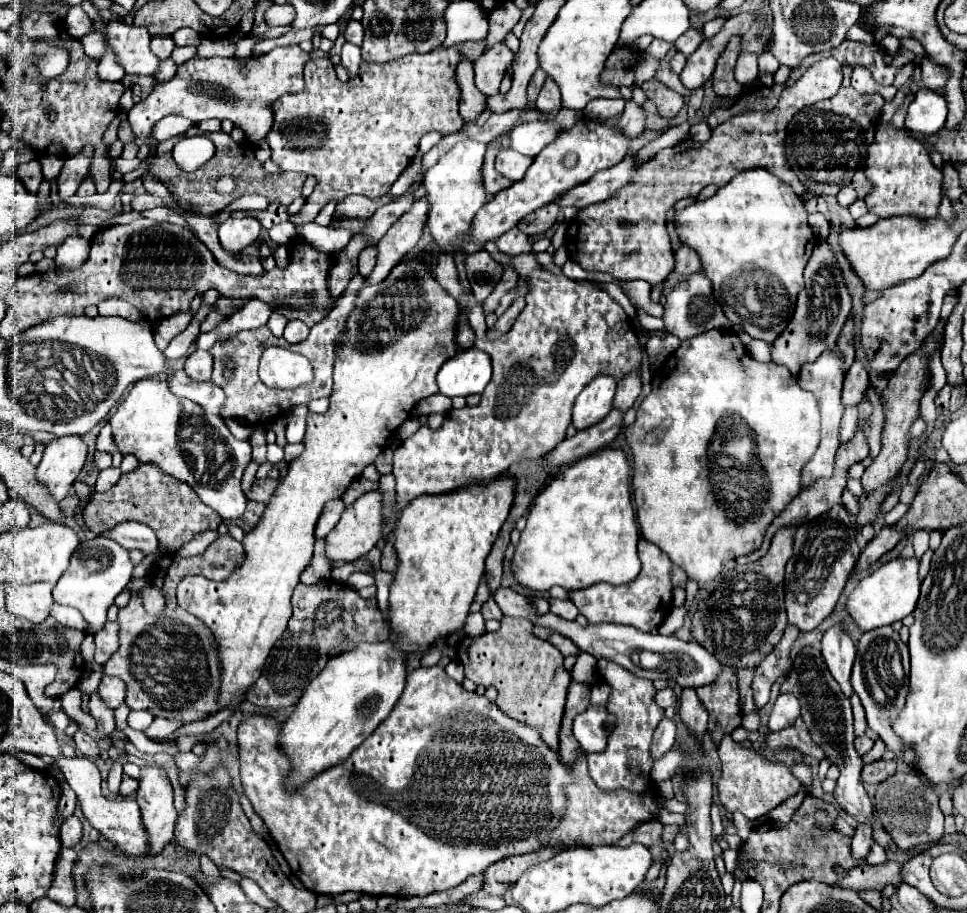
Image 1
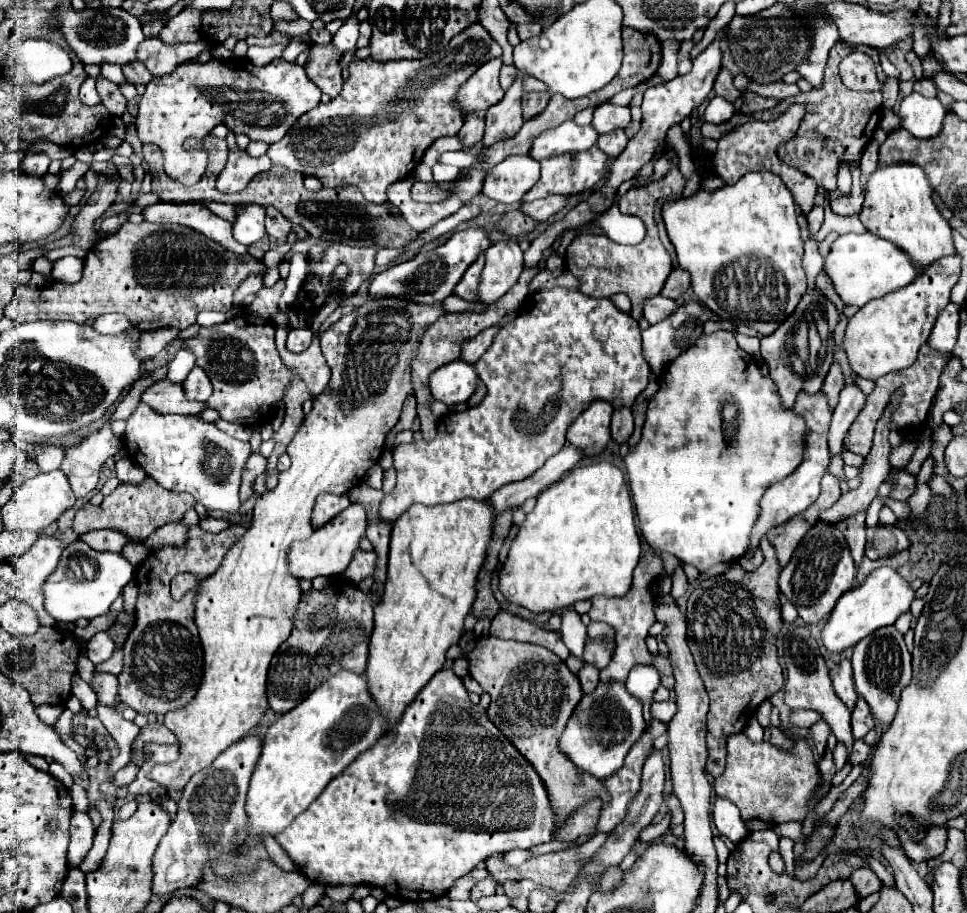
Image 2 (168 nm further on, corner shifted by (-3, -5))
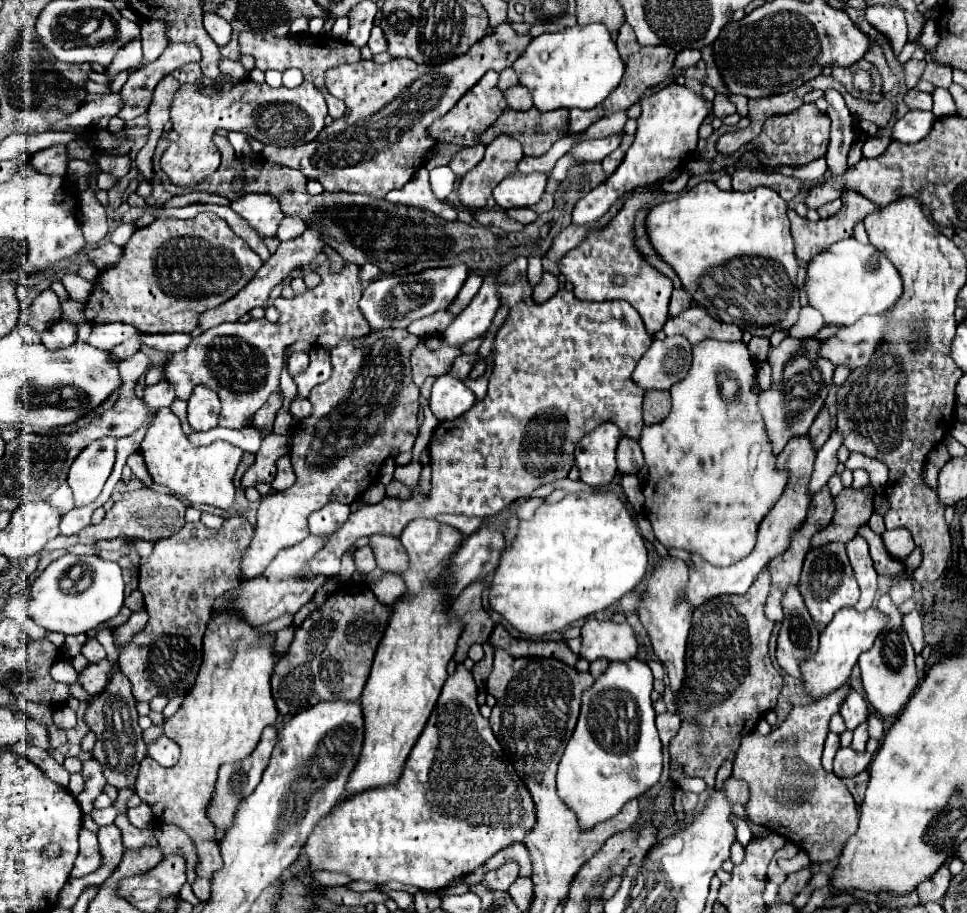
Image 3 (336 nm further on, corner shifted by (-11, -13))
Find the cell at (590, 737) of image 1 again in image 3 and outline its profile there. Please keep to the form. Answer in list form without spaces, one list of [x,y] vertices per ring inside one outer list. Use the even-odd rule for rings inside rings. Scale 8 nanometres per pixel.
[[[633,658],[627,662],[611,662],[607,672],[583,694],[577,728],[565,746],[557,770],[557,792],[561,800],[575,810],[579,826],[583,830],[593,828],[603,820],[609,820],[619,812],[619,808],[623,808],[625,800],[641,796],[653,784],[659,782],[663,758],[661,758],[661,742],[655,728],[655,710],[651,706],[651,692],[653,692],[651,668]]]

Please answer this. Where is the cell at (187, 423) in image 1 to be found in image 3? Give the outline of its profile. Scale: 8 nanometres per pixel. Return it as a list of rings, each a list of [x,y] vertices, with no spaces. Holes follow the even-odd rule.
[[[161,408],[147,434],[139,452],[145,458],[147,470],[155,484],[165,486],[171,494],[185,500],[187,504],[209,504],[221,510],[231,510],[235,504],[235,486],[233,476],[243,458],[243,450],[225,442],[215,440],[209,446],[193,446],[181,430],[179,418],[169,410]]]

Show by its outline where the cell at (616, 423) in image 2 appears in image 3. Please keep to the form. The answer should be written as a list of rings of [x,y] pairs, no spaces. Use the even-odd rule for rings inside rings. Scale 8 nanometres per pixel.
[[[623,436],[617,446],[617,466],[621,474],[637,474],[643,466],[643,452],[637,440]]]

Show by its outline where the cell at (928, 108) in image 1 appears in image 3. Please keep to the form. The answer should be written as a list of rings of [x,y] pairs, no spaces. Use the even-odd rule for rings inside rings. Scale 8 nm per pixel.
[[[909,110],[903,118],[899,118],[893,126],[893,138],[905,144],[913,144],[923,140],[933,124],[935,124],[935,116],[933,112],[923,112],[923,110]]]

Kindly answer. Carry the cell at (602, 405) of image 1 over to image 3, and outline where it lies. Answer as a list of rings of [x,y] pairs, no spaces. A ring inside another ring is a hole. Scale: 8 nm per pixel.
[[[603,422],[577,442],[575,464],[585,484],[605,486],[613,480],[617,472],[615,448],[619,438],[621,430],[613,422]]]

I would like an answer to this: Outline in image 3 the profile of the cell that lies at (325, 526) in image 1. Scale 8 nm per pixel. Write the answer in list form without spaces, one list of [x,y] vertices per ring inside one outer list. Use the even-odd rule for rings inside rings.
[[[329,502],[323,508],[319,508],[317,512],[313,512],[309,516],[309,530],[311,534],[327,534],[327,532],[335,532],[337,528],[341,528],[345,524],[345,520],[349,518],[349,506],[341,504],[341,502]]]

